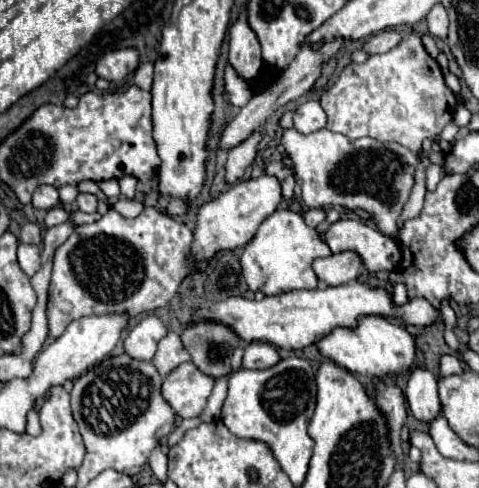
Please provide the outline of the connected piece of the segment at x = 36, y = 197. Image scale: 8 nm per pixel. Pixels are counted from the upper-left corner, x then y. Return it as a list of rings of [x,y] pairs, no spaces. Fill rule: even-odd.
[[[39,186],[33,194],[33,206],[35,208],[53,208],[59,204],[59,192],[55,186]]]

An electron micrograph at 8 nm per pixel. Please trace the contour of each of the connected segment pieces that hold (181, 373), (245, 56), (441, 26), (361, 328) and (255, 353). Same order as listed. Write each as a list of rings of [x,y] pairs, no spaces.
[[[183,362],[163,380],[163,398],[177,416],[193,418],[207,404],[213,384],[213,378],[201,374],[193,362]]]
[[[241,12],[239,20],[231,26],[229,36],[229,64],[243,80],[255,80],[263,70],[263,60],[257,36],[249,28],[245,12]]]
[[[435,4],[431,8],[431,12],[427,14],[427,26],[429,26],[429,34],[433,38],[439,38],[439,40],[447,38],[449,18],[447,18],[447,10],[443,8],[443,4]]]
[[[363,316],[359,318],[355,328],[341,328],[337,326],[331,334],[317,340],[319,354],[353,374],[369,374],[369,376],[383,376],[383,374],[399,374],[405,372],[415,364],[415,340],[413,336],[397,324],[381,316]]]
[[[251,342],[245,346],[245,356],[241,368],[251,368],[251,370],[261,370],[261,368],[271,368],[277,364],[281,358],[275,350],[275,346],[267,342]]]

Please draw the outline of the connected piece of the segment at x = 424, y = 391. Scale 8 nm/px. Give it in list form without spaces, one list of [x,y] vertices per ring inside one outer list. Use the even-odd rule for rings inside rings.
[[[415,366],[409,372],[405,396],[407,396],[409,412],[415,418],[427,422],[439,414],[441,404],[439,404],[437,386],[439,386],[439,380],[437,380],[435,372],[427,370],[425,366]]]

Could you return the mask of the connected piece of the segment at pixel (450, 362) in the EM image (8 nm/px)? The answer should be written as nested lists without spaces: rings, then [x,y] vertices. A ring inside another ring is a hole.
[[[443,354],[439,362],[439,374],[441,378],[449,378],[455,374],[463,374],[463,366],[455,354]]]

